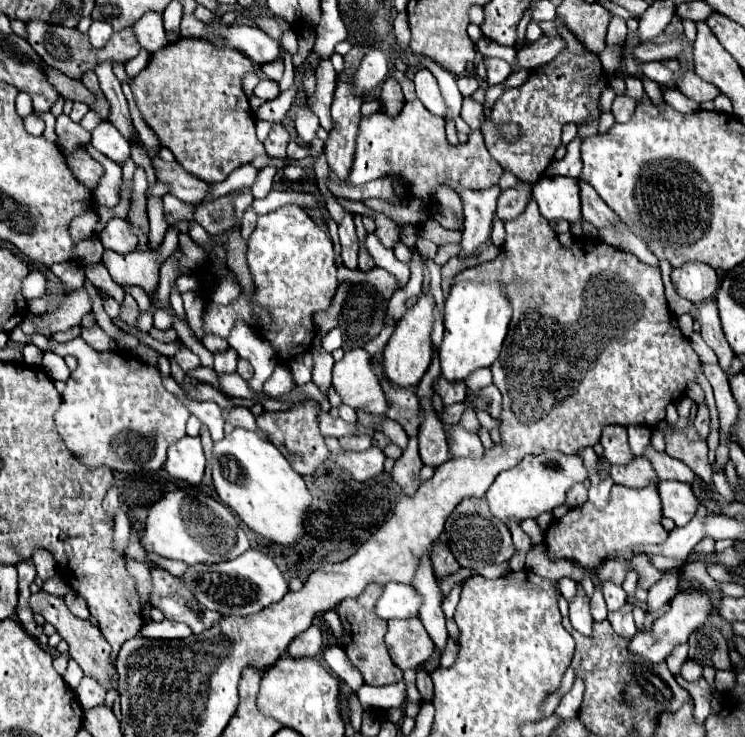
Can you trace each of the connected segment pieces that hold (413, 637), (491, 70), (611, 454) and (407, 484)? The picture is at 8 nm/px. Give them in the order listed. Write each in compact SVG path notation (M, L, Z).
M420 618L390 620L386 632L386 646L392 662L400 670L420 668L434 652L432 638L426 634Z
M484 58L484 66L486 66L486 82L488 86L500 84L510 76L510 64L502 58Z
M606 426L602 430L600 444L604 448L604 458L610 464L628 464L634 458L634 454L630 452L630 446L628 446L626 428L622 428L622 426Z
M410 438L408 448L404 450L404 454L396 460L392 476L394 482L402 488L404 494L414 494L420 486L420 468L422 468L422 460L418 454L418 440Z

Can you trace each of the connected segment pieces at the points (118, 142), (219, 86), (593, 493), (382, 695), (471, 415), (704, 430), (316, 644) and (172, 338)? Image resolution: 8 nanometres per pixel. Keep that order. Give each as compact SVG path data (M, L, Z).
M100 122L92 130L92 146L114 162L126 162L130 158L130 142L110 122Z
M178 38L158 54L134 78L132 94L146 124L158 134L192 176L204 182L224 182L228 174L258 156L266 156L256 136L256 118L242 90L242 76L256 66L234 50L218 50L204 38Z
M606 476L598 486L590 486L590 490L588 490L588 500L590 500L598 510L604 510L604 508L606 508L612 484L614 484L612 478Z
M396 682L382 688L362 686L358 690L358 698L364 706L364 710L390 710L390 708L402 708L406 702L406 682Z
M466 409L460 419L460 424L469 431L479 433L481 425L472 409Z
M702 402L702 404L698 406L698 414L696 414L694 424L696 424L700 436L706 438L706 436L708 436L708 424L710 424L710 414L708 414L708 406L706 406L706 402Z
M310 626L288 646L290 658L314 658L320 654L320 650L322 650L322 630L318 626Z
M152 328L152 330L150 330L150 336L156 338L156 340L160 340L160 342L176 342L176 340L178 340L178 334L176 334L174 328L170 328L170 330Z

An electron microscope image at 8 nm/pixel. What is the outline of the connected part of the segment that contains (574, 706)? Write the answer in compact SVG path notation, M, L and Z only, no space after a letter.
M576 680L574 686L572 686L572 690L562 696L562 700L560 700L558 708L556 708L556 716L560 716L562 720L576 718L580 702L582 702L582 694L584 694L584 682Z

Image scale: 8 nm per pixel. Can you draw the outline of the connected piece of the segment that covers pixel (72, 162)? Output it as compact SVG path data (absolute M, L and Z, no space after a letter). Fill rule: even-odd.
M76 150L76 152L72 152L72 154L66 158L66 162L68 162L68 166L70 166L74 178L76 178L80 184L84 184L90 192L94 192L96 186L98 186L98 180L100 180L102 174L104 174L104 166L102 166L98 160L94 160L86 150Z

